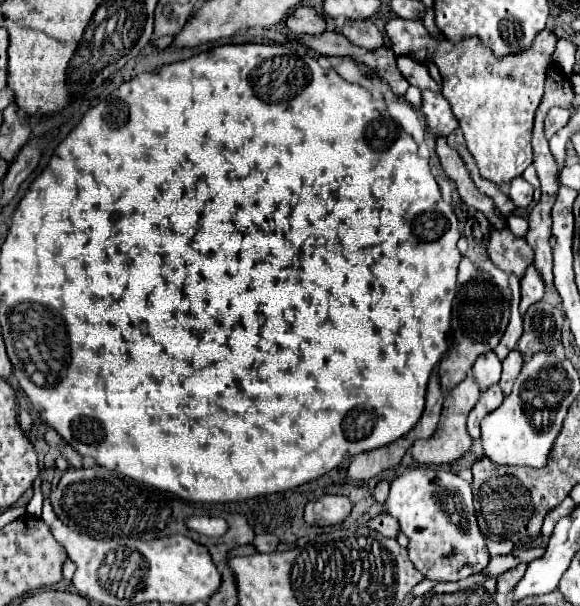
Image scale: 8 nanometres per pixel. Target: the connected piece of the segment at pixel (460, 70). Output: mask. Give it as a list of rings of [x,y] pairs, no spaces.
[[[393,17],[387,21],[387,35],[391,41],[391,49],[395,55],[405,55],[411,53],[415,59],[421,63],[433,61],[439,67],[439,73],[443,77],[443,97],[449,101],[453,115],[459,121],[459,127],[465,135],[465,143],[469,153],[475,157],[479,175],[491,183],[511,183],[515,177],[519,177],[527,165],[531,165],[531,131],[533,131],[533,117],[539,107],[539,99],[543,97],[543,85],[547,77],[547,61],[551,61],[555,41],[557,37],[543,29],[535,37],[535,45],[527,49],[527,53],[519,53],[519,57],[503,57],[503,61],[495,61],[491,57],[491,49],[483,45],[481,41],[461,41],[461,43],[451,43],[451,41],[437,41],[433,39],[427,29],[423,27],[421,21],[407,21],[401,17]]]

